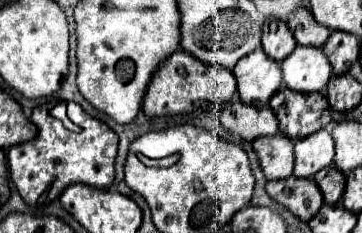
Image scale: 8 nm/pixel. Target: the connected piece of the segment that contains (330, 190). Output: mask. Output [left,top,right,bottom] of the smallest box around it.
[313,165,345,205]

